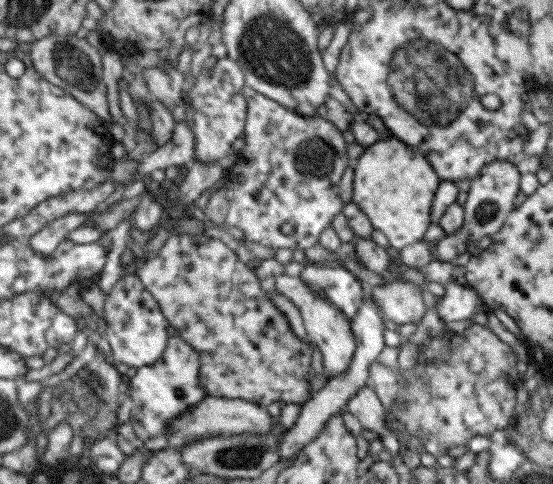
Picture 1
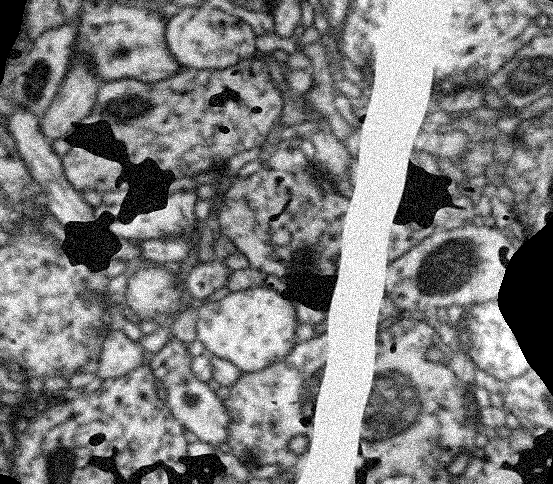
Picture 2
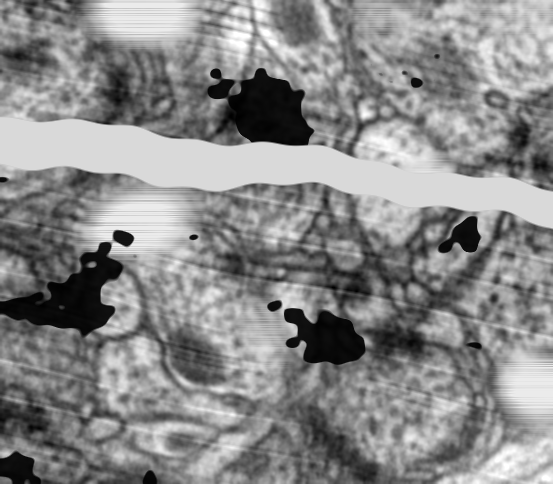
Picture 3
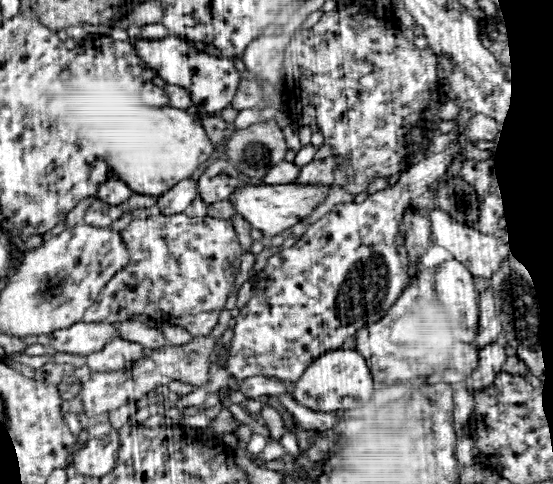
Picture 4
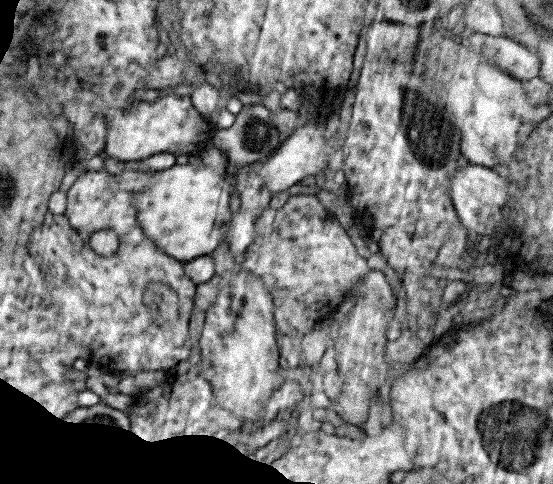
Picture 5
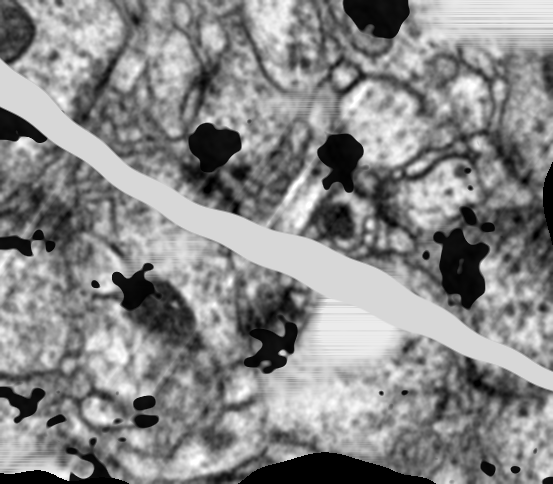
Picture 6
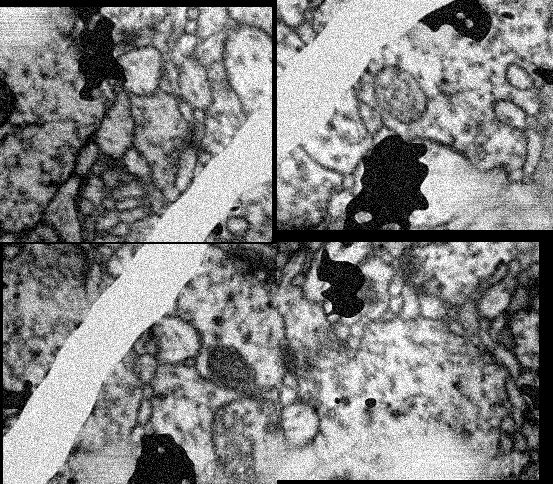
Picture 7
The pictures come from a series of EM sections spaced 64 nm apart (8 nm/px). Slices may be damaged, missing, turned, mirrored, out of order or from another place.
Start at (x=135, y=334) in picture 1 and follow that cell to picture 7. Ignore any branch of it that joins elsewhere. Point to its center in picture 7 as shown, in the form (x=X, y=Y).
(x=173, y=341)

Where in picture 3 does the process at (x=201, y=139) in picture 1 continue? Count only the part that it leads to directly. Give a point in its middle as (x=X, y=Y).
(x=236, y=31)

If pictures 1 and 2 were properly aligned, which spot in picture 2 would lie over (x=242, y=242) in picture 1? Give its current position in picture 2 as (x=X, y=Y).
(x=248, y=162)

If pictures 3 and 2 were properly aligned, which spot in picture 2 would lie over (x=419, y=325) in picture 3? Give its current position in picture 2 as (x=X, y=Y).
(x=124, y=338)

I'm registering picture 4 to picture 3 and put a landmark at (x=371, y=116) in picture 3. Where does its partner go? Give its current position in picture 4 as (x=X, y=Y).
(x=122, y=187)

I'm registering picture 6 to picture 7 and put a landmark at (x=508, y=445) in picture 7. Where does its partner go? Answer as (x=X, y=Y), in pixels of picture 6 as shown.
(x=453, y=406)

